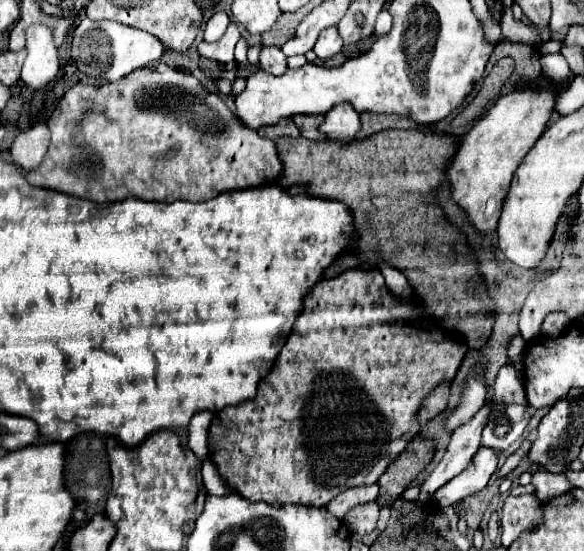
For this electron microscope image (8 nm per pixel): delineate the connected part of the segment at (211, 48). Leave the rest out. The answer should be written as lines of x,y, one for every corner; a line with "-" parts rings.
231,23
219,41
215,41
215,43
201,41
197,51
201,57
207,57
207,59
213,59
219,63
231,63
233,61
233,49
235,49
235,43
239,41
239,37
241,37
241,33
239,33
237,25

